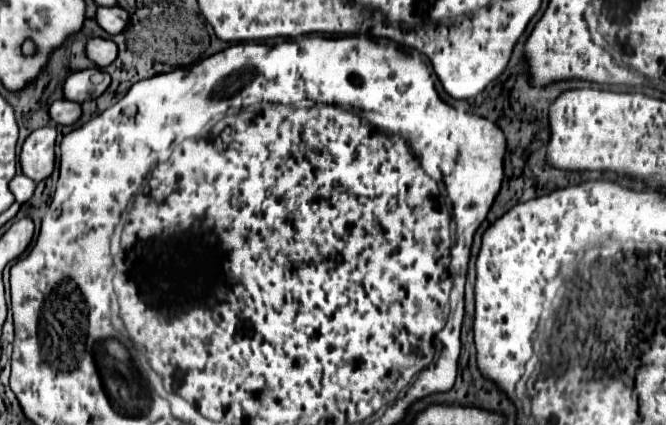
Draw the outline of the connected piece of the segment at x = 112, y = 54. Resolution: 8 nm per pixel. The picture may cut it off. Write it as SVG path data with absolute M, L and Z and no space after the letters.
M93 37L85 43L85 53L87 57L97 65L97 67L105 67L109 63L115 61L117 57L117 45L109 39L103 39L103 37Z

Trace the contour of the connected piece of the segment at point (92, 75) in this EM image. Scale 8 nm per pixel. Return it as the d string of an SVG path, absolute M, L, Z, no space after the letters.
M85 69L71 73L63 85L63 95L69 101L83 103L99 97L109 87L111 77L99 69Z

